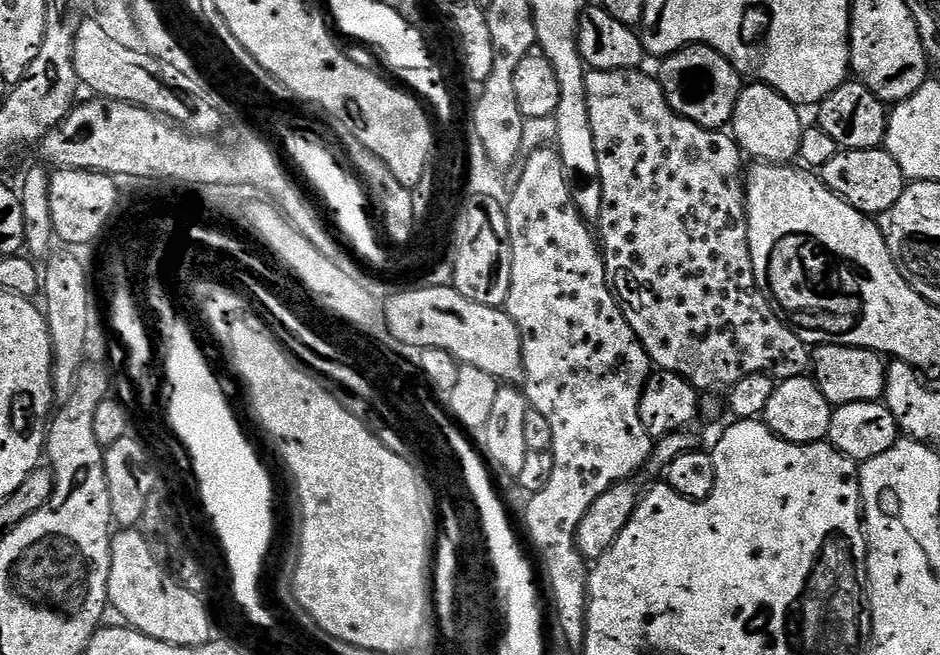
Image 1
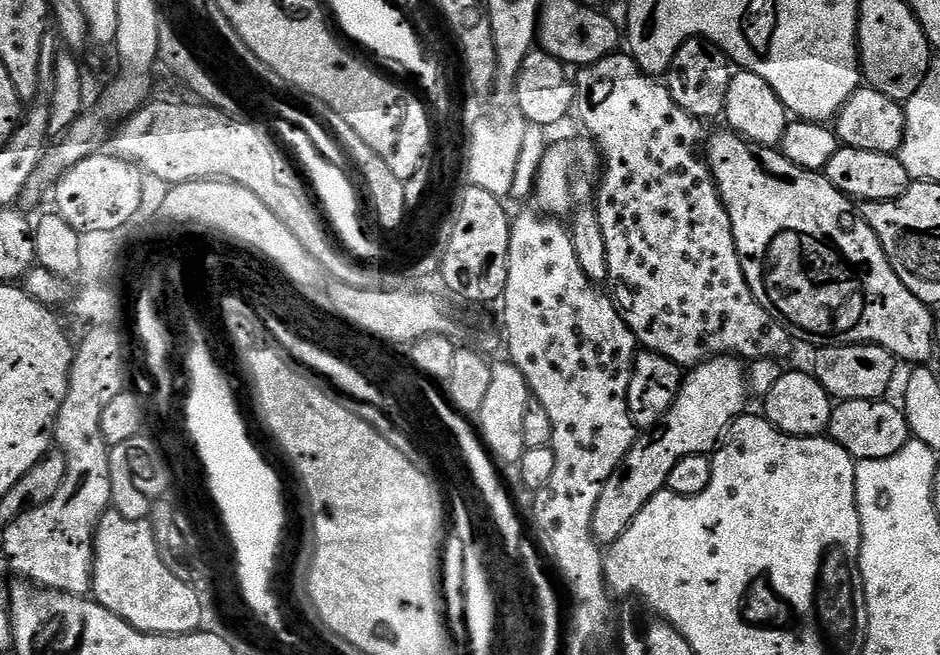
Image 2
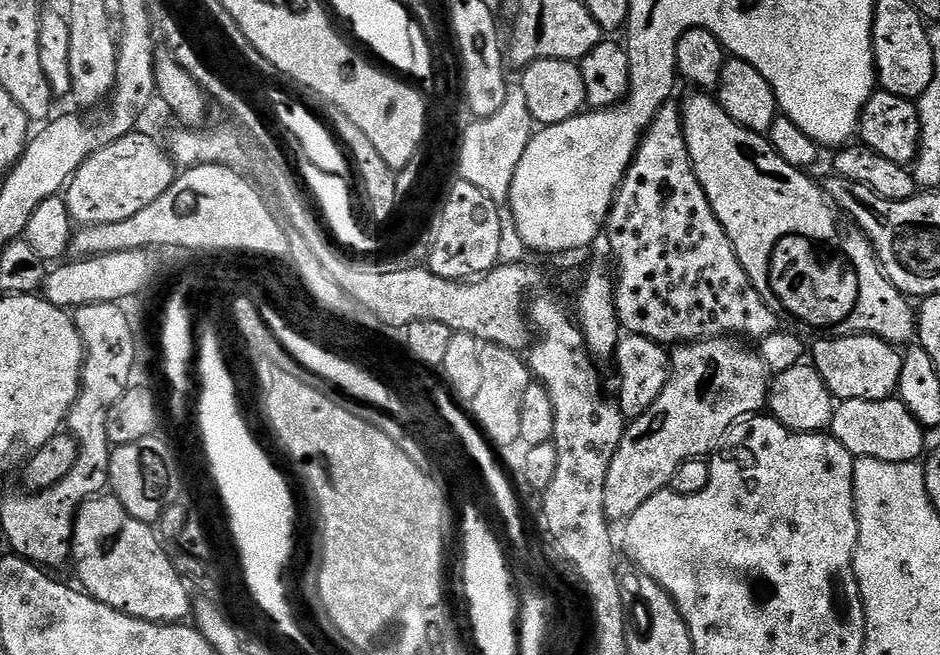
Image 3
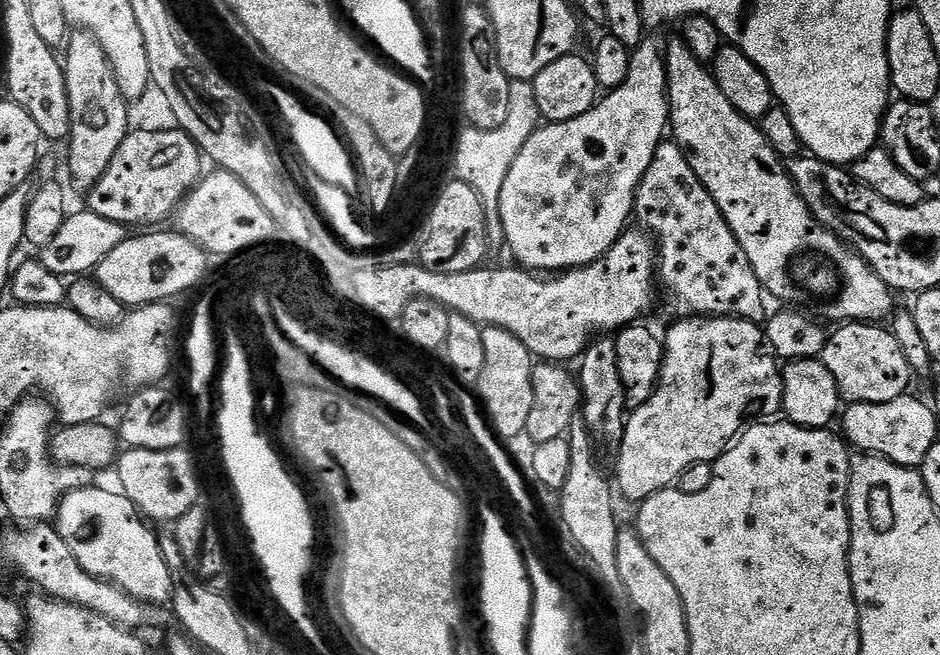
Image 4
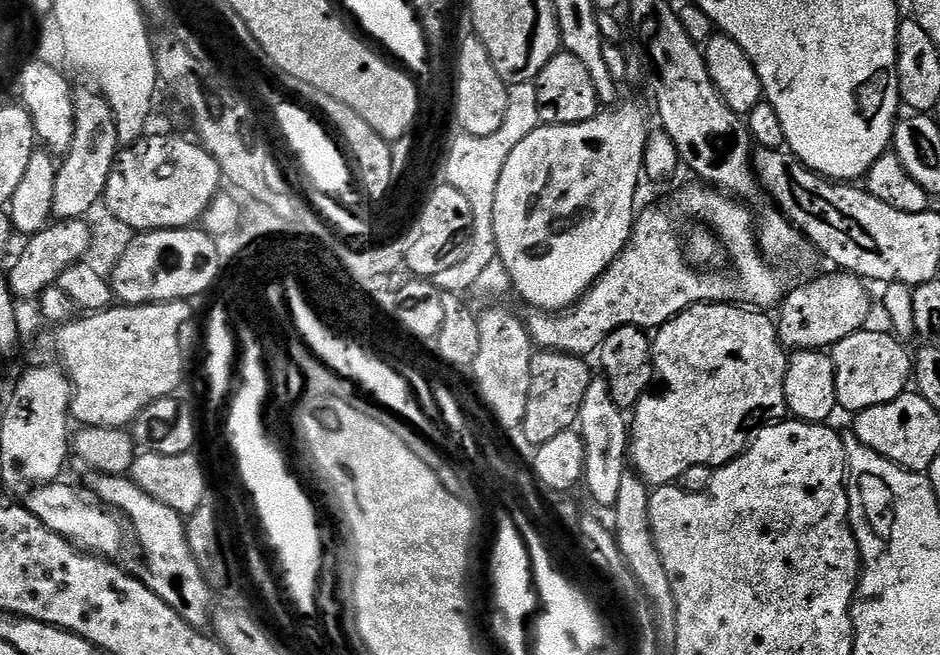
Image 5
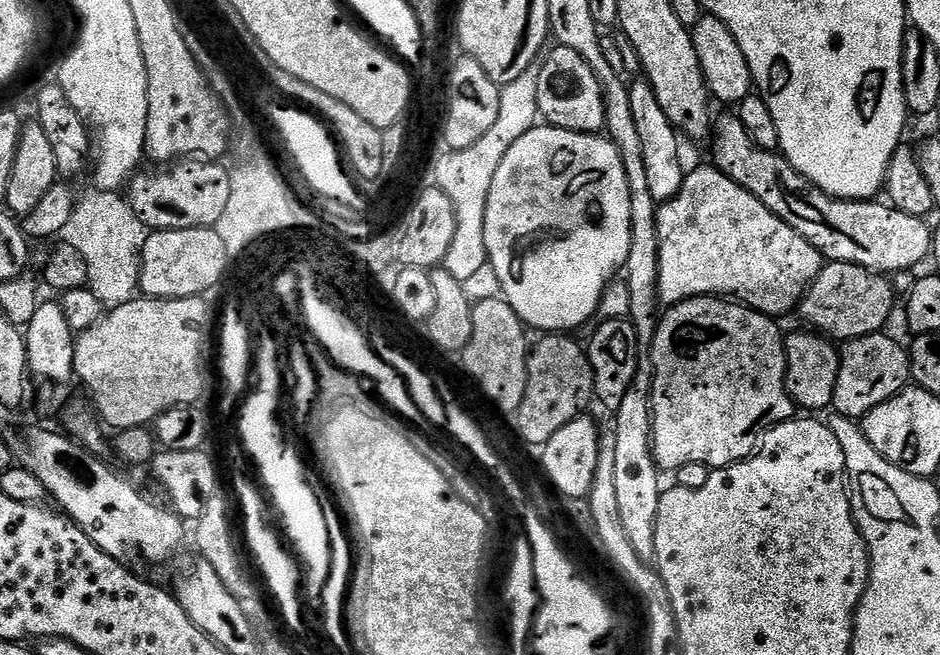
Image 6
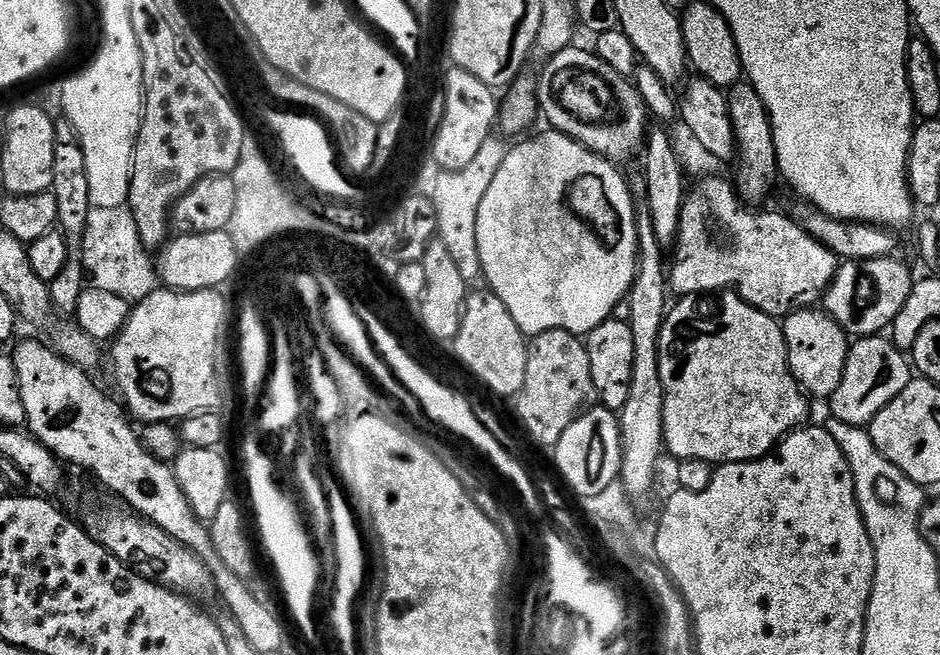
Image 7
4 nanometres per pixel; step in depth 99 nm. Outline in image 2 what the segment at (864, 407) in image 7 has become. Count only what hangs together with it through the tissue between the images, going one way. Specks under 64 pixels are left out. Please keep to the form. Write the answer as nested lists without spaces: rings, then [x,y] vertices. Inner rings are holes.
[[[833,344],[819,349],[816,361],[810,365],[818,383],[837,401],[883,400],[896,376],[898,361],[877,344]]]

